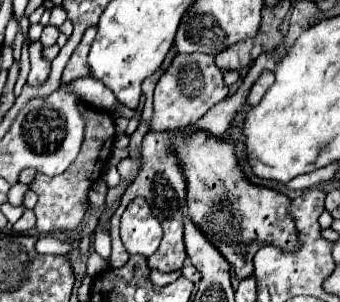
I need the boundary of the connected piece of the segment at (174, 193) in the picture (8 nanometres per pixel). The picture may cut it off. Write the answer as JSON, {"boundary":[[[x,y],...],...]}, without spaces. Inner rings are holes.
{"boundary":[[[149,131],[143,139],[143,147],[141,147],[141,169],[139,175],[135,177],[135,181],[127,187],[127,191],[121,197],[119,207],[115,209],[111,221],[109,221],[109,233],[111,233],[111,241],[113,241],[113,249],[111,249],[111,267],[121,267],[128,261],[129,254],[123,247],[120,238],[120,219],[121,213],[125,211],[125,207],[135,199],[135,197],[145,197],[147,203],[153,209],[153,215],[161,221],[163,225],[163,241],[159,245],[159,249],[149,257],[149,267],[151,269],[159,269],[159,271],[175,271],[181,269],[185,263],[185,243],[183,243],[183,219],[185,219],[185,177],[177,165],[177,159],[171,155],[171,141],[169,141],[171,133],[153,133]]]}

